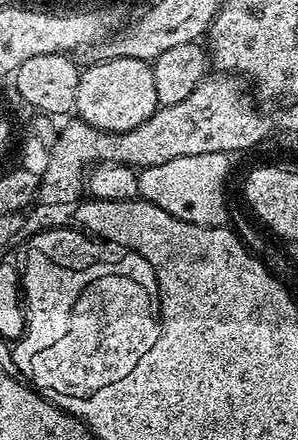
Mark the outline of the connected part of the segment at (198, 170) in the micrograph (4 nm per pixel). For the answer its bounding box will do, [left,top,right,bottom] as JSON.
[139,154,232,228]

